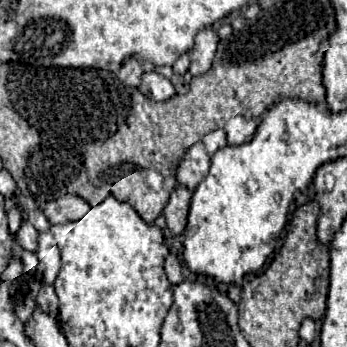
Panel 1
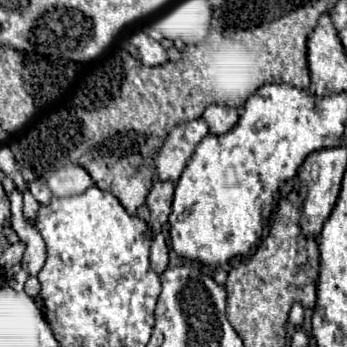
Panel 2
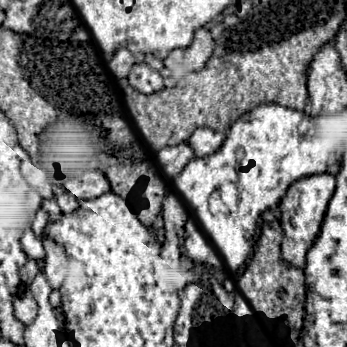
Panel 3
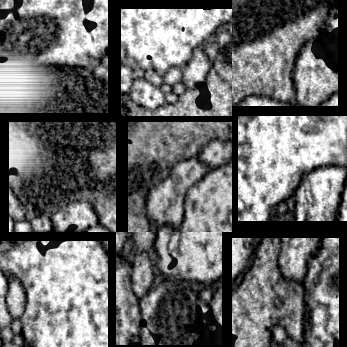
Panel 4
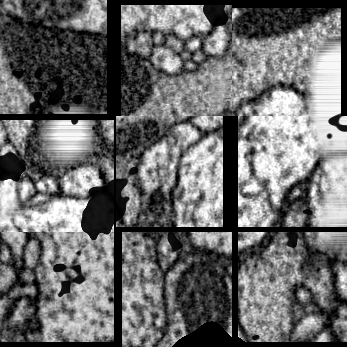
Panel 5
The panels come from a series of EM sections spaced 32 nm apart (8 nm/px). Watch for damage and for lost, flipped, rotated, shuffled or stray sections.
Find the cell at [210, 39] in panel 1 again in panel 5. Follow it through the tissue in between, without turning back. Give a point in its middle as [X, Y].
[216, 44]

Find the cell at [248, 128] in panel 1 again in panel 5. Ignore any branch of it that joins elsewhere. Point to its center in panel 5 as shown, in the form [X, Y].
[214, 118]

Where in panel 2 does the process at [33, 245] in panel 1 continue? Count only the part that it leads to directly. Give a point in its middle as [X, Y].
[30, 202]

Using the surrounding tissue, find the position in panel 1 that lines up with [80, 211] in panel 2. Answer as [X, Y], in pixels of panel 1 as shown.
[95, 221]

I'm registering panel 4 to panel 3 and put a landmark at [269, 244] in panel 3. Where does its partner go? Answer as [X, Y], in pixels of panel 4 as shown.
[267, 251]

